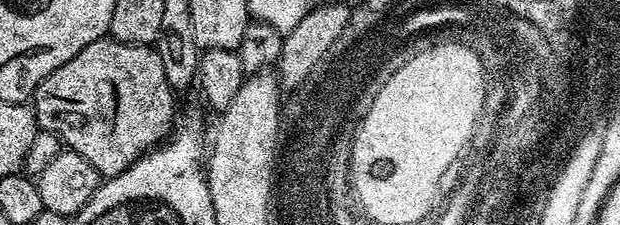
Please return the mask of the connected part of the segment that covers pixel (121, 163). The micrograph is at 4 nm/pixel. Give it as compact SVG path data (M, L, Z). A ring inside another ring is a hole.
M104 38L85 46L65 66L57 66L53 74L45 77L35 88L33 107L42 131L58 136L70 151L92 164L100 177L110 178L129 170L140 156L170 137L176 123L175 99L176 93L166 81L165 69L154 47Z

